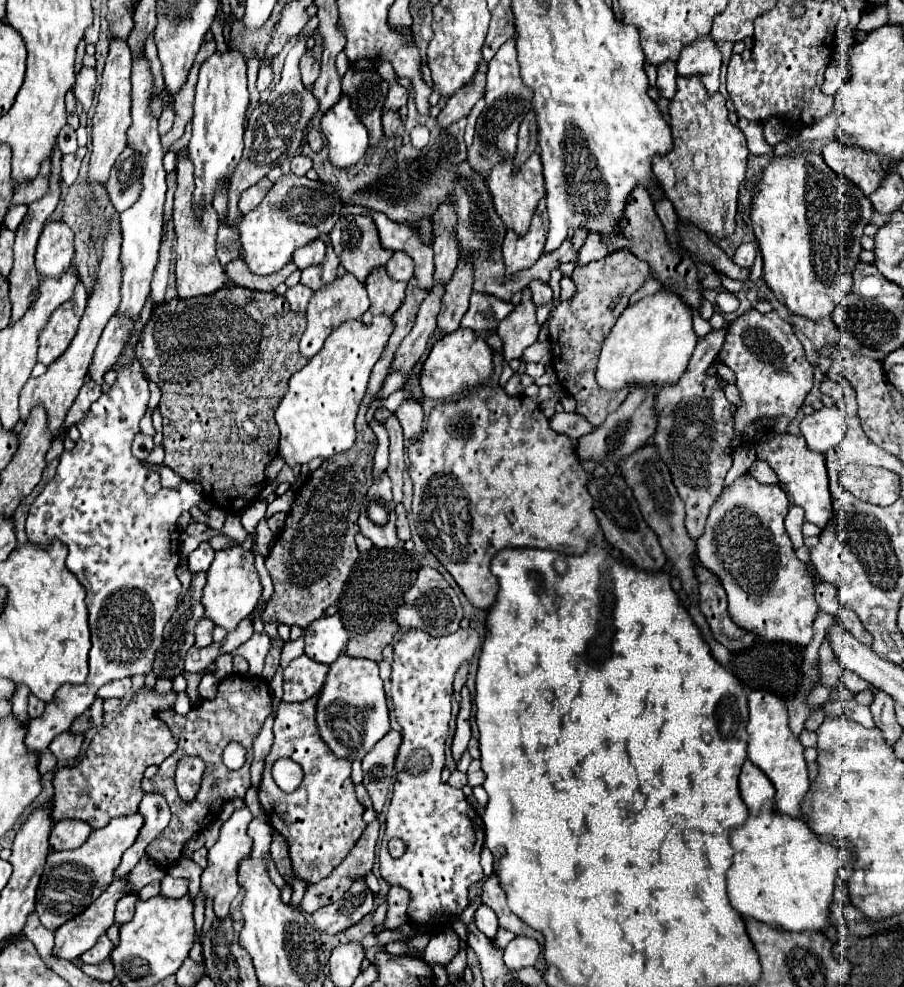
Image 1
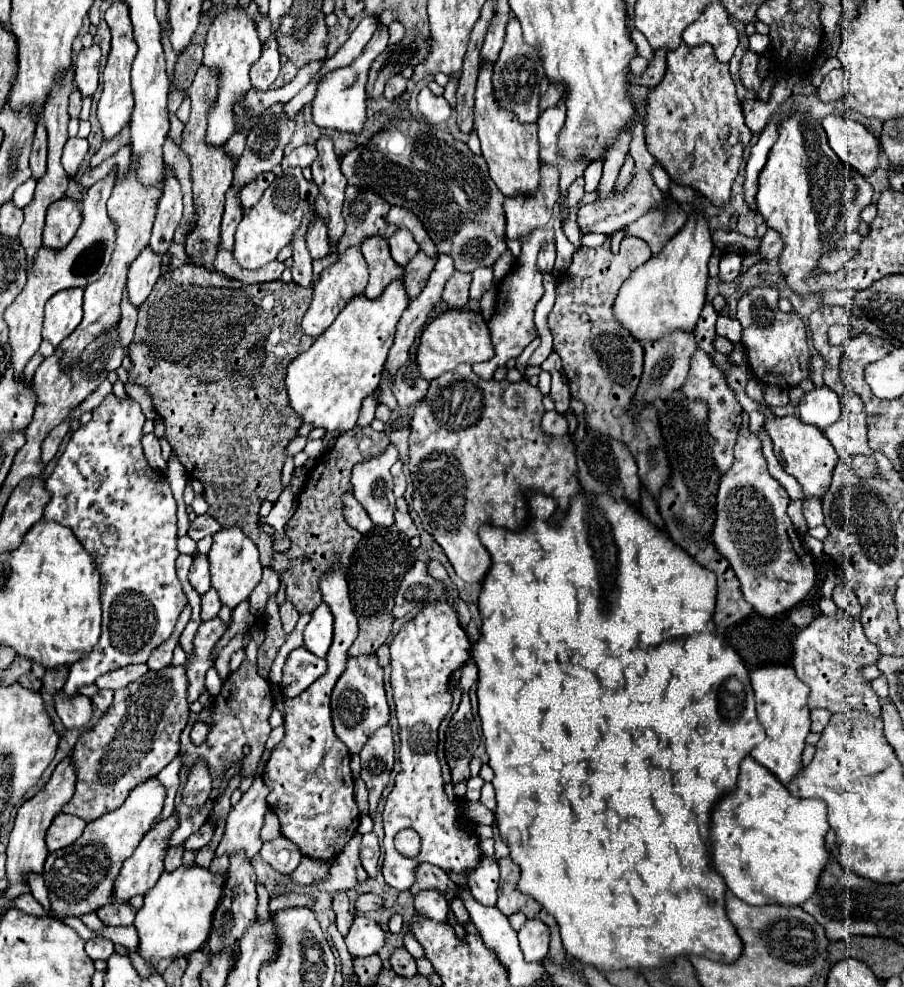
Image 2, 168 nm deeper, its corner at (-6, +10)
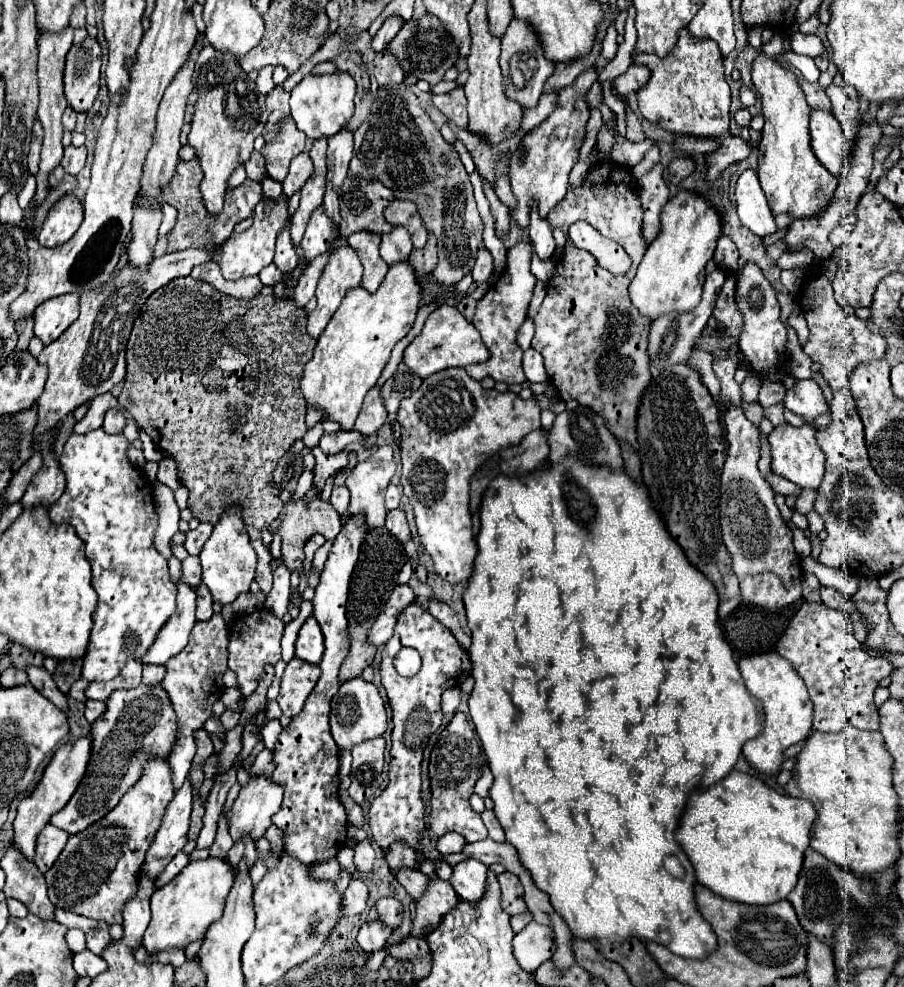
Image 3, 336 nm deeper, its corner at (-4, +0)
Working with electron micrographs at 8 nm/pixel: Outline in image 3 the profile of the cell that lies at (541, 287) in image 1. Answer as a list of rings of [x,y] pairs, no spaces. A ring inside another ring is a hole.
[[[534,215],[534,219],[530,219],[530,227],[528,227],[530,239],[532,239],[532,247],[536,251],[536,255],[542,261],[548,261],[556,249],[556,241],[552,237],[552,229],[548,225],[546,219],[538,219],[538,215]]]

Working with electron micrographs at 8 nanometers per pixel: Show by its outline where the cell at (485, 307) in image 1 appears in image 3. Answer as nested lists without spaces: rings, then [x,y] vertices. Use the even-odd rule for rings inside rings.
[[[484,247],[482,249],[482,255],[478,255],[478,263],[474,265],[474,271],[472,271],[472,279],[474,279],[474,285],[480,285],[480,283],[486,283],[492,275],[492,257],[488,253],[488,249]]]

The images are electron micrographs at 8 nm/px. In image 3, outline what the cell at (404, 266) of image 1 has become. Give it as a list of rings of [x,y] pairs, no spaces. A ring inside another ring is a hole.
[[[396,227],[396,229],[390,231],[390,235],[382,235],[380,257],[388,265],[408,261],[410,251],[412,251],[412,241],[410,241],[410,235],[408,235],[408,231],[404,227]]]

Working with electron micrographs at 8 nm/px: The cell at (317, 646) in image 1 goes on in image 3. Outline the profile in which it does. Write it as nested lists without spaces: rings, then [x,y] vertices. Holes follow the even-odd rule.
[[[310,615],[302,625],[296,641],[296,657],[308,663],[320,663],[324,655],[324,635],[320,631],[318,621]]]

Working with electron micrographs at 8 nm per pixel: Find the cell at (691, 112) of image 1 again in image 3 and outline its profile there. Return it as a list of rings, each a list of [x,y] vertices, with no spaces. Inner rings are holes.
[[[686,29],[680,31],[680,39],[666,57],[658,55],[638,55],[636,63],[648,65],[652,71],[650,81],[642,91],[638,91],[638,107],[646,121],[656,123],[668,133],[682,133],[682,135],[696,135],[702,139],[718,141],[718,149],[706,153],[706,181],[714,183],[720,175],[740,159],[750,155],[750,145],[730,133],[730,104],[731,92],[724,67],[722,67],[722,53],[714,41],[698,43],[690,39]]]

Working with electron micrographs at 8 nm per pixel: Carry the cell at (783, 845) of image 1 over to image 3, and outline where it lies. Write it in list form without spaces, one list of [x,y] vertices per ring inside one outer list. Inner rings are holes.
[[[732,771],[726,779],[692,795],[676,839],[690,857],[700,885],[730,901],[746,905],[770,905],[784,901],[794,891],[806,849],[810,847],[810,831],[816,817],[818,811],[806,799],[780,795],[758,777],[742,771]]]

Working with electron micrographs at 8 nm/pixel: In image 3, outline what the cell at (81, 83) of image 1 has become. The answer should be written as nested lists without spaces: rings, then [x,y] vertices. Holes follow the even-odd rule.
[[[86,39],[82,47],[72,47],[66,57],[64,91],[74,111],[88,111],[100,89],[100,45]]]

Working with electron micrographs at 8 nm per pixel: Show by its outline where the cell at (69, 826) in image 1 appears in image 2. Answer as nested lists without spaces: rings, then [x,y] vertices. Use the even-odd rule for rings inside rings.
[[[60,813],[54,817],[48,833],[46,833],[46,847],[48,851],[58,851],[62,847],[68,847],[72,845],[80,835],[82,835],[82,829],[84,829],[84,821],[76,815],[66,815],[66,813]]]

